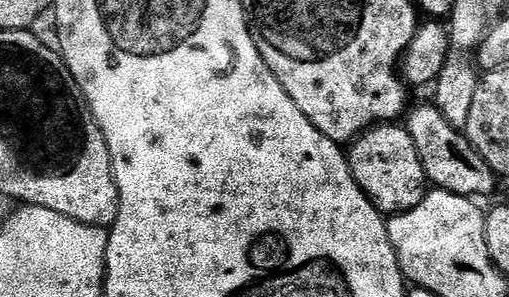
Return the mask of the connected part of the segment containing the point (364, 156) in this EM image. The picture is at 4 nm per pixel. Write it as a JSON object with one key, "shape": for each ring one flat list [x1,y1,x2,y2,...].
{"shape":[[374,125,365,130,347,150,349,171,369,201,381,212,400,211,422,189,421,182,426,181,408,129,404,125,397,125]]}

